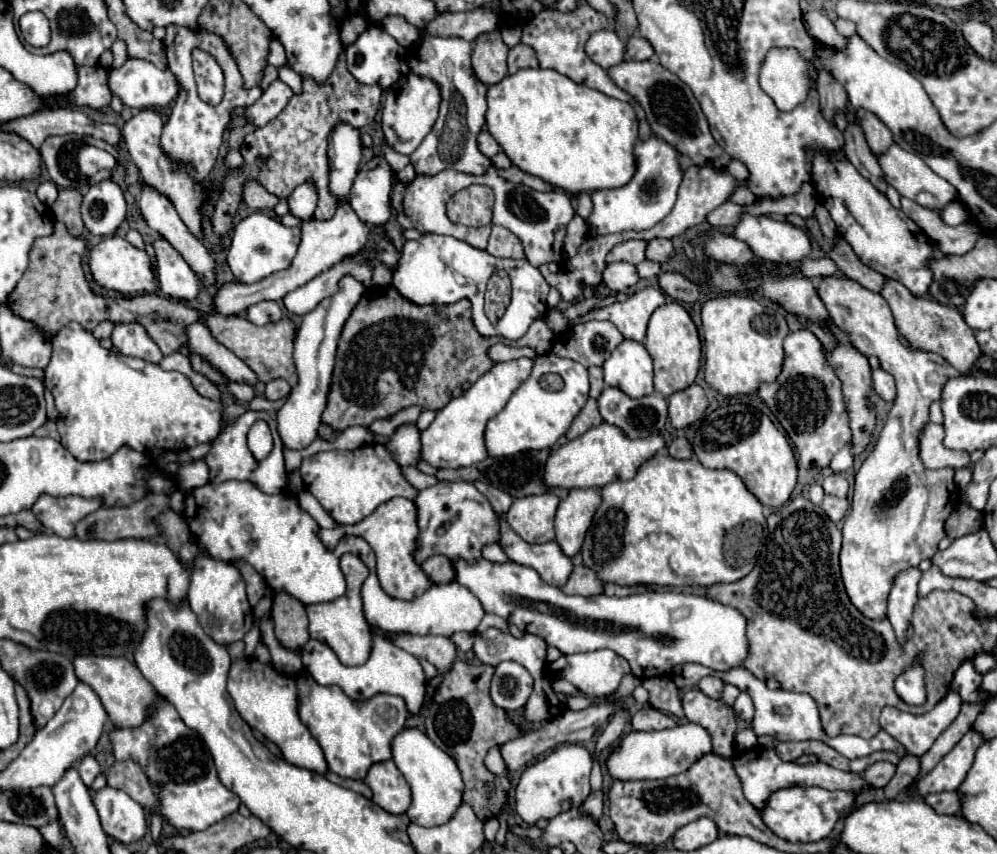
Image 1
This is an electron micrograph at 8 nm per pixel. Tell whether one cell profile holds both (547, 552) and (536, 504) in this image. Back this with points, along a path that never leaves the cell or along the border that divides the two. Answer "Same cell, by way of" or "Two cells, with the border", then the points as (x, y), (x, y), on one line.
Two cells, with the border (505, 518), (508, 525), (528, 543), (542, 544), (555, 540)

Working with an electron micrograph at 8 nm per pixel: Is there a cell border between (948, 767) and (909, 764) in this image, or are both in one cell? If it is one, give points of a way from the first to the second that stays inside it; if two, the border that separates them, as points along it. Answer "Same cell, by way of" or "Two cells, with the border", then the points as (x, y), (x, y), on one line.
Two cells, with the border (910, 787), (911, 784), (913, 784), (913, 782), (915, 782), (915, 780), (917, 780), (917, 778), (919, 777)

